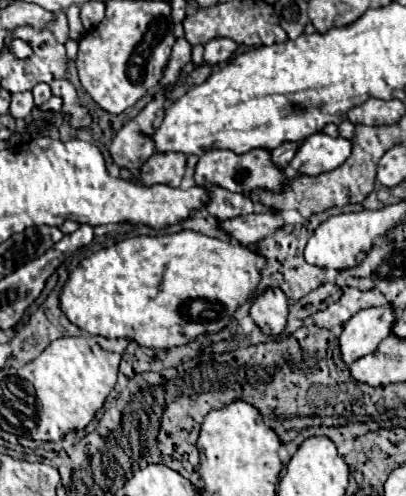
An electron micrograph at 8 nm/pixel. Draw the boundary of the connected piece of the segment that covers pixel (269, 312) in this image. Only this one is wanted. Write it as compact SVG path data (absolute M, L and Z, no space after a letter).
M267 289L253 301L251 317L265 335L279 335L287 325L289 303L281 289Z

